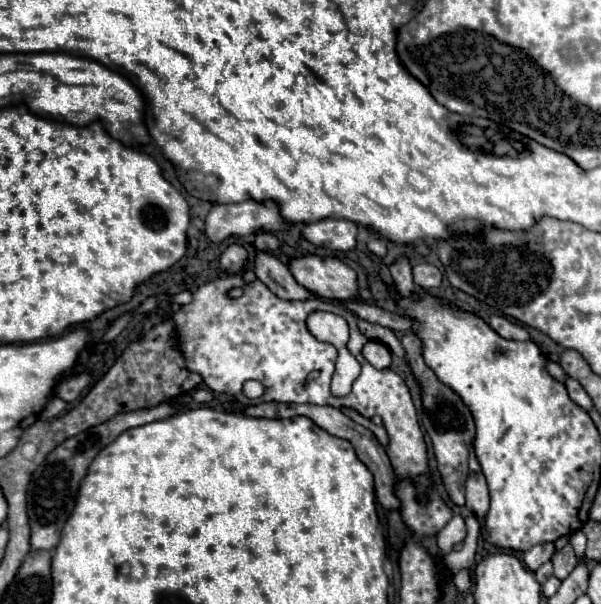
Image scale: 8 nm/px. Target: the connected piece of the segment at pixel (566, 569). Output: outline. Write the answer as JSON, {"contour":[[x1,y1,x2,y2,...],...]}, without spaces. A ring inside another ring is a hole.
{"contour":[[566,545,560,553,556,553,556,555,552,557,552,563,554,563,554,577,558,577,560,581,564,581,564,579,572,573,572,569,576,567,578,559,576,559,572,547]]}

